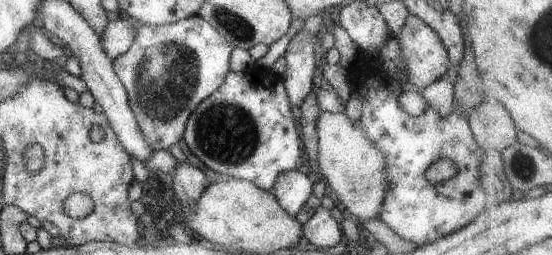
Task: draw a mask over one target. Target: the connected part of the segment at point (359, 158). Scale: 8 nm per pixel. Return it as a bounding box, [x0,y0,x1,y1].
[316,111,386,224]

